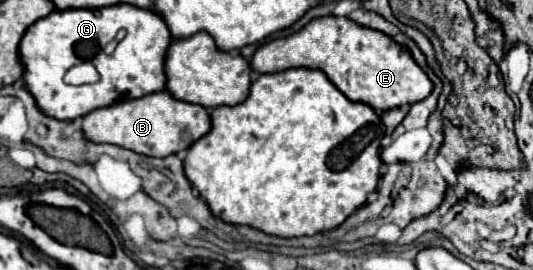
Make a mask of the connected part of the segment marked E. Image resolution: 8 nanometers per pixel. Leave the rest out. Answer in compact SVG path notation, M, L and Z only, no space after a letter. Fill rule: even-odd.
M319 17L289 37L263 43L255 51L251 67L257 73L277 73L293 67L321 69L351 101L363 101L377 113L413 105L433 93L433 81L415 63L407 47L381 31L353 23L349 17Z

